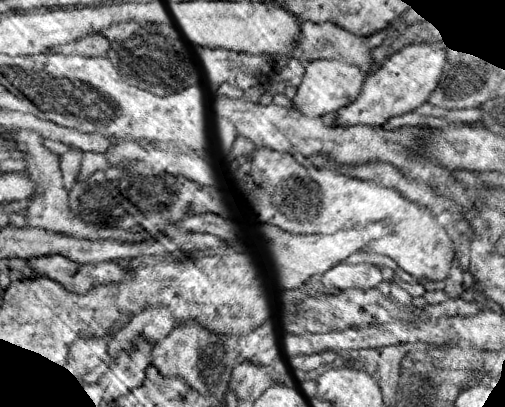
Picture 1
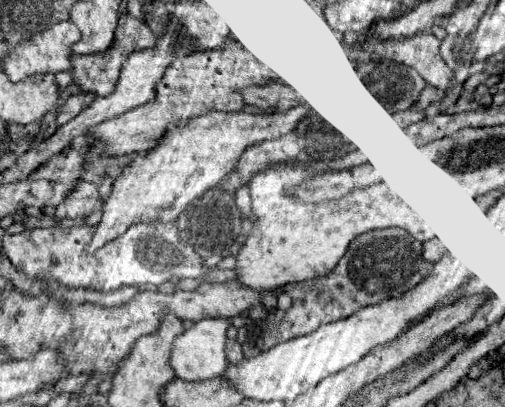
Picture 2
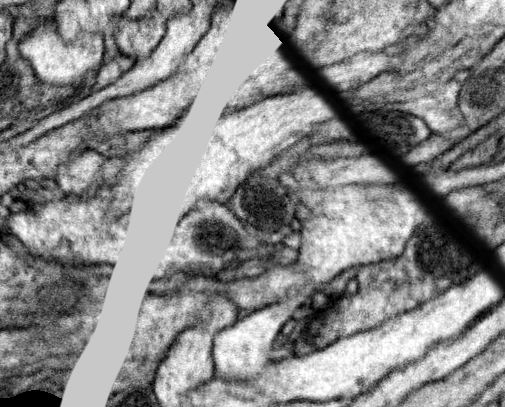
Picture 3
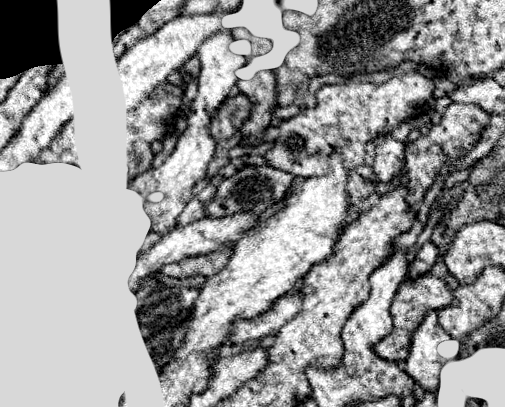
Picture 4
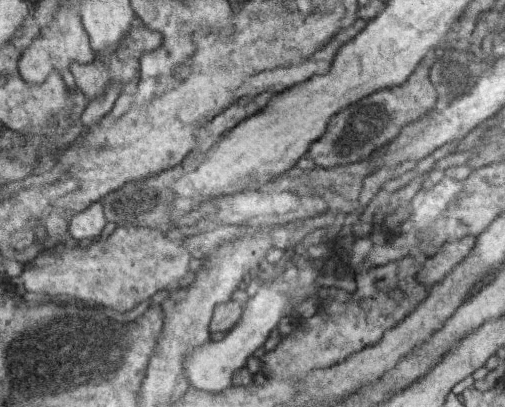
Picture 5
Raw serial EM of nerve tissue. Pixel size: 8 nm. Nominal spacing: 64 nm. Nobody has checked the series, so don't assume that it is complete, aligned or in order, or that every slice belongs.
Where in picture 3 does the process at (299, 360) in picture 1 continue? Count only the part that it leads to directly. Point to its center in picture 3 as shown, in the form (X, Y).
(109, 73)

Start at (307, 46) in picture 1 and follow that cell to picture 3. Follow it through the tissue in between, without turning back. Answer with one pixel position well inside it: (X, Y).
(217, 400)

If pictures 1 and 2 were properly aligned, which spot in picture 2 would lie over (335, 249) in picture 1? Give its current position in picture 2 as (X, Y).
(106, 225)

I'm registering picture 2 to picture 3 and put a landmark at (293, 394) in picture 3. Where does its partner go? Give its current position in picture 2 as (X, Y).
(243, 392)

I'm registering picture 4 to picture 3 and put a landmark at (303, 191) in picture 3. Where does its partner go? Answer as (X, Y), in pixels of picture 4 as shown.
(207, 216)

